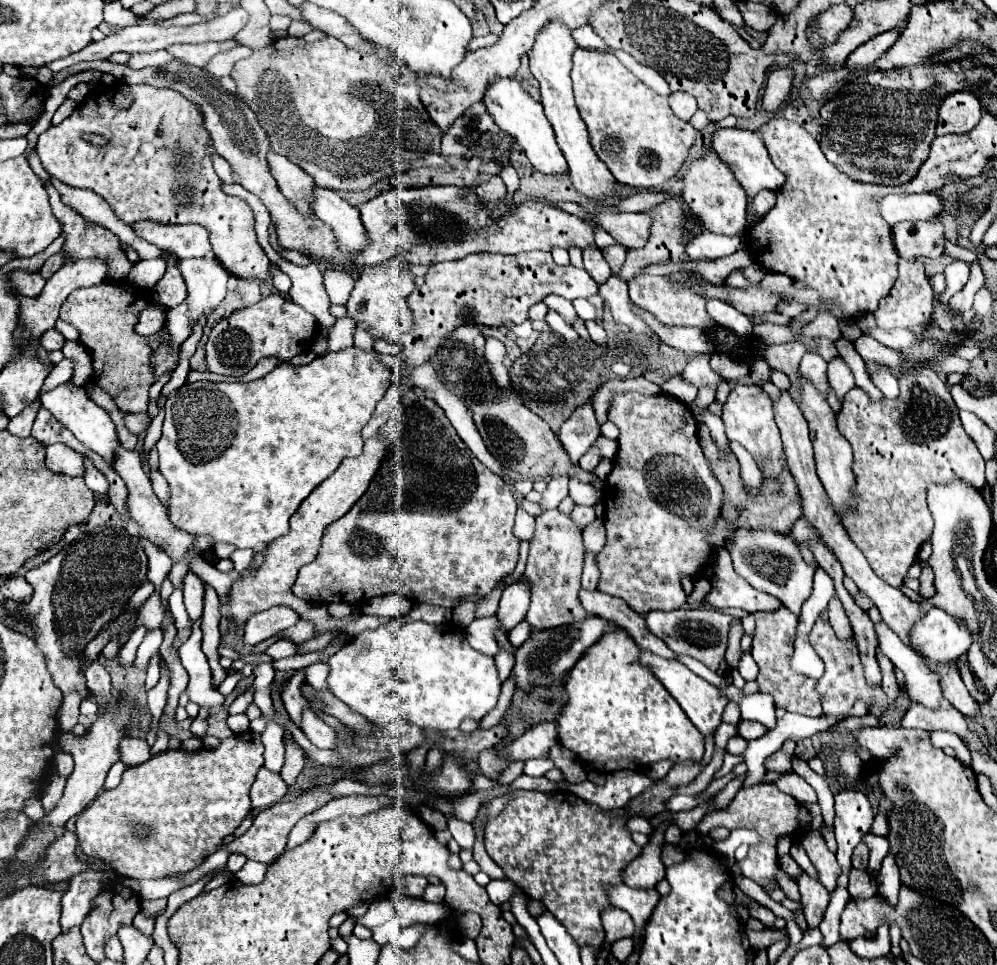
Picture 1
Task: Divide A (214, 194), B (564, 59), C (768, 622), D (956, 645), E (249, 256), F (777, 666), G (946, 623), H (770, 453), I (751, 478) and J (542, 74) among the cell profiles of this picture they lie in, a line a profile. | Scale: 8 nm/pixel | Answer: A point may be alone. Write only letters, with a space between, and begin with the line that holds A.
A E
B J
C F
D G
H
I

